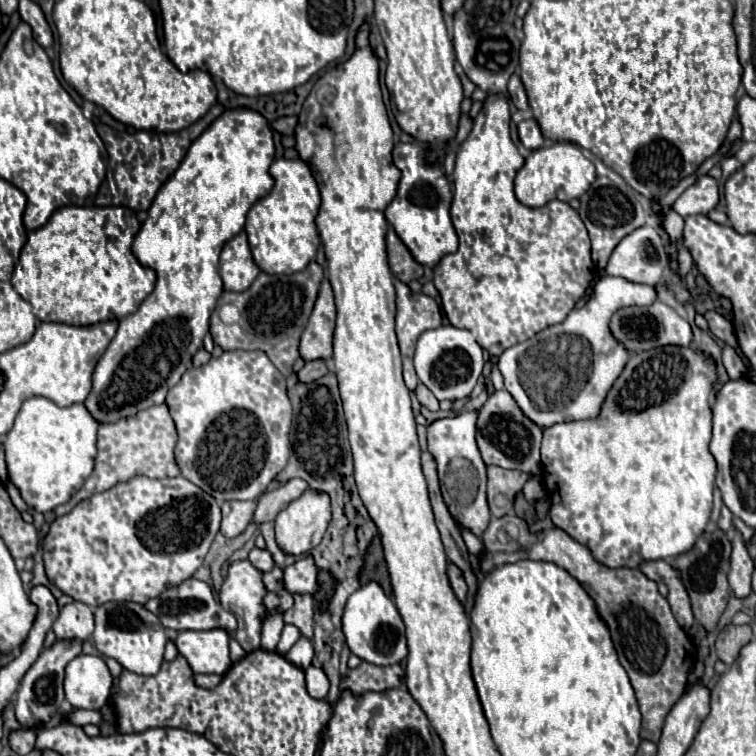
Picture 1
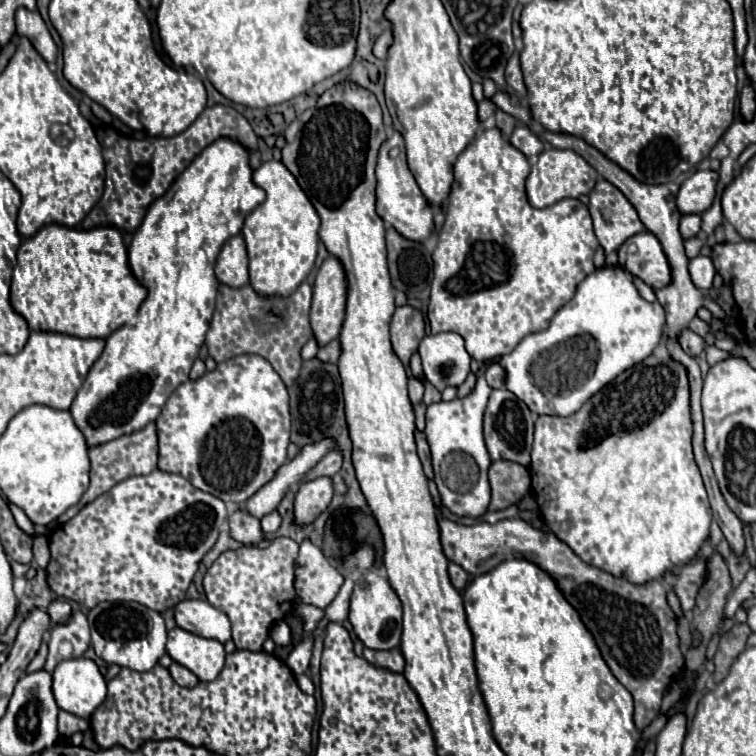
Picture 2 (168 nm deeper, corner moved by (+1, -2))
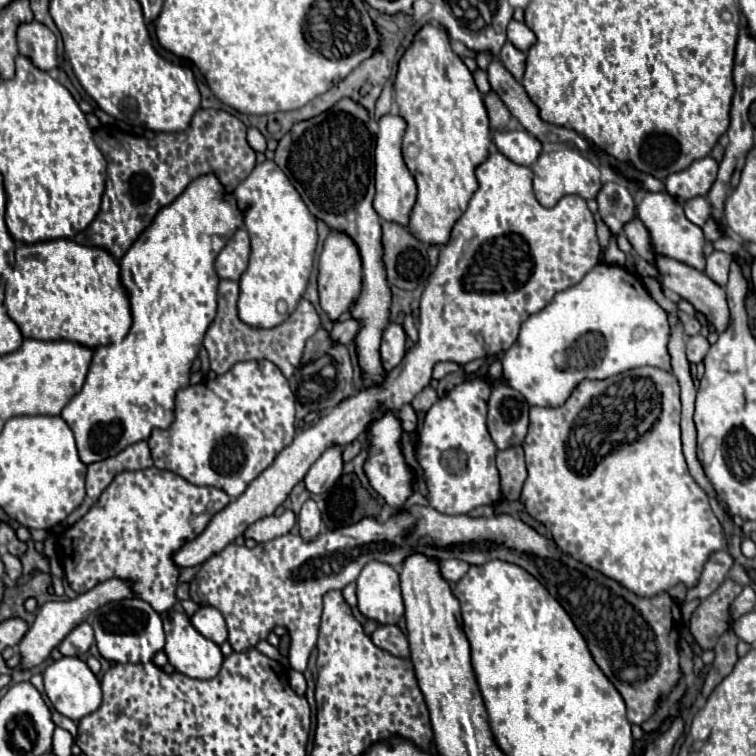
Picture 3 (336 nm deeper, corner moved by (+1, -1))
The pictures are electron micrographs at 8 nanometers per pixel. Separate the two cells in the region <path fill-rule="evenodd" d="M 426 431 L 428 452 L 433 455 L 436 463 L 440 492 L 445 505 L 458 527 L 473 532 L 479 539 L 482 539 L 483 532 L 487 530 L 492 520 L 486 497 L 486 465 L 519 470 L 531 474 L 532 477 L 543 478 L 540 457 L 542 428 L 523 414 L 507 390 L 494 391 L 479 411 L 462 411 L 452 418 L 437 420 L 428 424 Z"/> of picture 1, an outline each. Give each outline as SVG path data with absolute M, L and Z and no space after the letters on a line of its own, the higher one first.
M507 390L494 391L478 411L476 444L481 459L488 466L519 470L532 477L543 478L540 457L542 436L542 428L523 414Z
M462 411L461 414L455 415L452 418L447 417L428 424L426 428L426 438L428 452L433 455L438 470L440 492L449 513L451 513L453 521L455 521L461 529L469 530L469 532L473 532L477 538L482 539L483 532L487 530L490 520L492 520L492 515L486 497L486 464L484 464L483 459L481 459L476 444L477 415L478 411Z

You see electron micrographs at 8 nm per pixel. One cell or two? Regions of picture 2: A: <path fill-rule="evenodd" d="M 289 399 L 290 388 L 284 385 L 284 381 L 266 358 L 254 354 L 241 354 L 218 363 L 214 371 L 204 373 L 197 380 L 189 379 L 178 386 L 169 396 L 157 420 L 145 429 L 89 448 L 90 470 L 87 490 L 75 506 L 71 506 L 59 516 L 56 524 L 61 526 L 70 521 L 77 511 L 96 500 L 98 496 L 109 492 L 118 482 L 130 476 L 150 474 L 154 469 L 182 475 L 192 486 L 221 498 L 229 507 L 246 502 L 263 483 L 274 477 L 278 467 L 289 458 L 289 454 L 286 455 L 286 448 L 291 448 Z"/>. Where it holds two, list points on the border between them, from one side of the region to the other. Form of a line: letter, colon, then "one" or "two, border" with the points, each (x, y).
A: two, border (155, 422), (157, 445), (157, 468)

